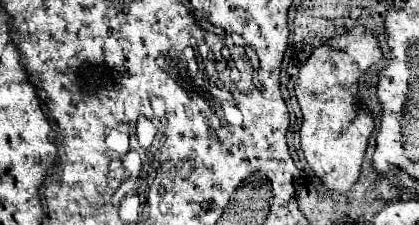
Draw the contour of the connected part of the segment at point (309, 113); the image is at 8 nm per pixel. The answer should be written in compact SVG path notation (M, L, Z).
M357 24L353 30L331 38L313 50L309 60L299 68L295 94L301 106L301 150L317 178L339 194L345 194L359 178L367 140L373 132L373 116L359 110L363 78L369 68L383 60L377 38Z

